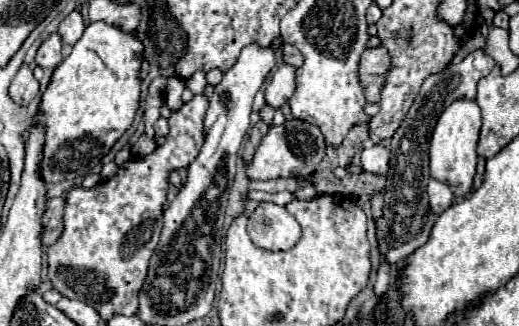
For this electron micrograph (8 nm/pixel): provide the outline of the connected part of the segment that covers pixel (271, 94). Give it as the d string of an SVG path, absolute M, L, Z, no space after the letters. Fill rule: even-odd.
M283 64L273 72L271 82L265 90L267 104L271 104L273 108L281 108L293 96L293 92L295 92L295 74L297 74L297 68L289 66L289 64Z

